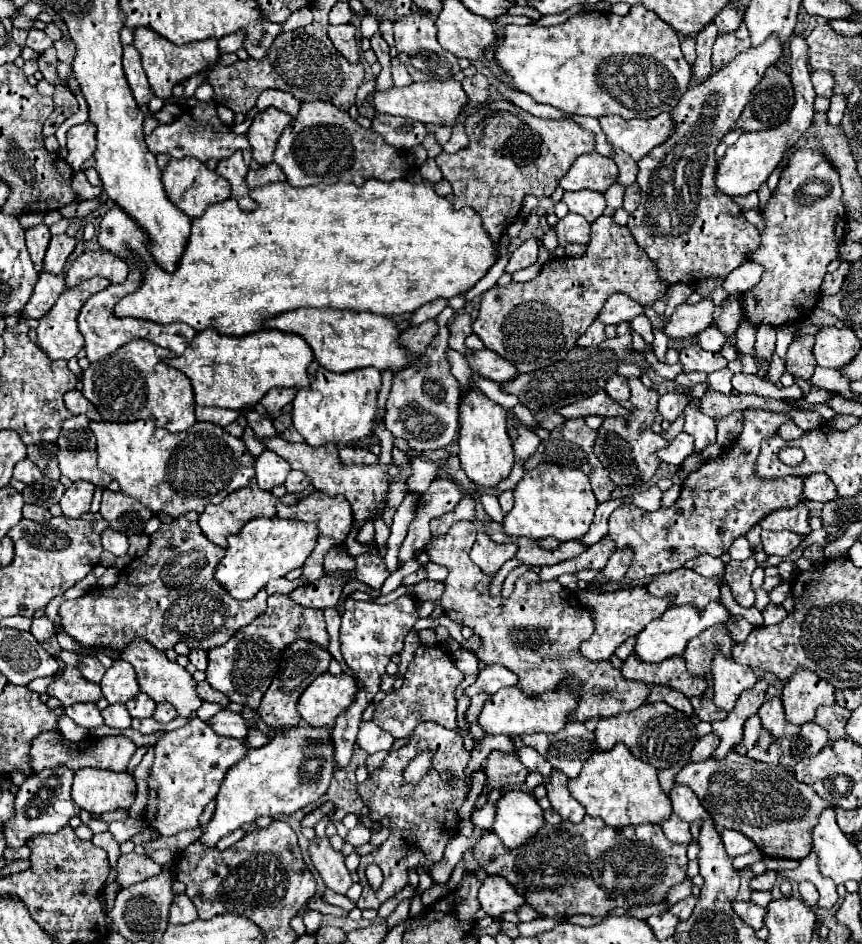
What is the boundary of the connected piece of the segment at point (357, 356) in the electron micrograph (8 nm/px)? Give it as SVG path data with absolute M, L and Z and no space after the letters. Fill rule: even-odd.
M296 309L270 317L264 323L266 329L278 329L286 333L300 335L312 349L314 359L328 371L354 371L362 367L384 369L404 369L410 365L408 353L398 345L400 331L392 319L378 317L372 313L352 313L352 311L334 311L334 309Z

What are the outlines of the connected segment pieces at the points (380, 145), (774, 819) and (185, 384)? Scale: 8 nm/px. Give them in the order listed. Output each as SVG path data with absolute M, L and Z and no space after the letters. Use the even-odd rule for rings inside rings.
M326 101L302 103L298 117L290 123L274 153L274 161L282 167L292 187L310 187L320 183L354 183L364 185L368 179L394 181L404 179L410 173L402 151L390 147L372 129L362 129L348 111L342 111Z
M734 751L722 761L708 759L694 765L688 763L676 775L676 783L688 785L698 795L718 827L744 833L766 857L774 859L806 857L812 851L810 829L818 823L818 813L832 807L828 801L822 801L810 785L798 783L792 771L778 765L750 761Z
M132 339L116 353L90 363L84 371L82 393L98 409L104 421L128 423L154 417L160 427L166 427L170 433L180 433L196 423L194 393L190 379L184 373L162 363L162 357L168 355L170 351L146 339Z

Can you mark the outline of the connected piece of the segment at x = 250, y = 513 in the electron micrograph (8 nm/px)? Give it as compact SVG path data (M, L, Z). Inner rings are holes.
M252 483L252 487L242 487L242 489L238 489L238 491L234 491L234 493L230 493L222 503L218 503L218 505L206 505L206 509L204 509L204 513L200 515L200 529L202 529L202 533L212 541L212 543L216 543L216 545L220 545L220 547L228 547L228 535L236 535L236 533L240 533L240 529L248 523L248 521L252 521L252 519L256 519L256 517L274 517L276 515L276 505L278 503L282 503L284 499L278 499L278 497L274 497L272 493L268 493L268 491L262 491L262 489L258 489L258 485L256 483Z

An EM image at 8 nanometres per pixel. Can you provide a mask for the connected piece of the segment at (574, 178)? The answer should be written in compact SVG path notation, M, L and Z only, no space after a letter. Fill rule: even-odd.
M592 151L592 153L578 157L578 161L572 165L570 173L566 177L562 177L560 187L564 191L590 189L590 191L606 193L606 189L616 181L616 177L618 177L616 163L610 157L604 157L596 151Z

